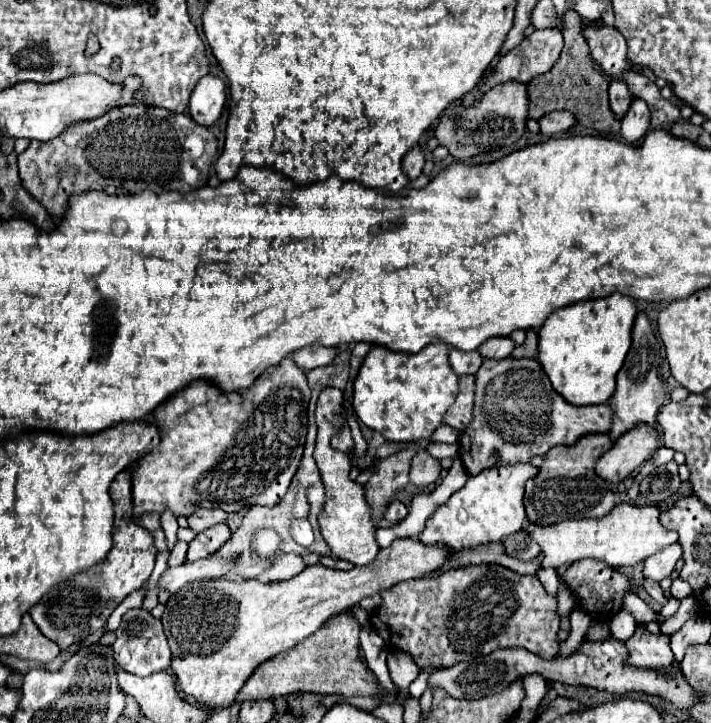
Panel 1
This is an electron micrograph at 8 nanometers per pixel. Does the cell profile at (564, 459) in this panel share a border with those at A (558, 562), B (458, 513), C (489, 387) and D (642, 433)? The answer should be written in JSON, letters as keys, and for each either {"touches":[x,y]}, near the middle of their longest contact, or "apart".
{"A":{"touches":[583,518]},"B":{"touches":[524,493]},"C":{"touches":[577,441]},"D":{"touches":[596,463]}}

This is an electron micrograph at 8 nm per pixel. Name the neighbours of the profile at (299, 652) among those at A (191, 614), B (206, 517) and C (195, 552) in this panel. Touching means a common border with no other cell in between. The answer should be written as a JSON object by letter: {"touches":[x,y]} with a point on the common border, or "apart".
{"A":{"touches":[285,650]},"B":"apart","C":"apart"}

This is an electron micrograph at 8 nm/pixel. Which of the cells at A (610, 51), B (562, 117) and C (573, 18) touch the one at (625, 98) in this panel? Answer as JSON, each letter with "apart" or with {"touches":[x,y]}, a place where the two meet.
{"A":{"touches":[617,81]},"B":"apart","C":{"touches":[608,103]}}

